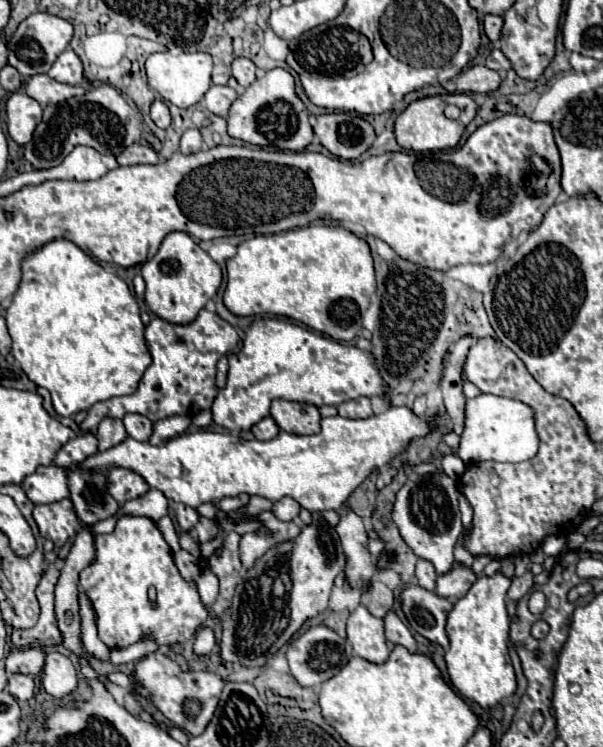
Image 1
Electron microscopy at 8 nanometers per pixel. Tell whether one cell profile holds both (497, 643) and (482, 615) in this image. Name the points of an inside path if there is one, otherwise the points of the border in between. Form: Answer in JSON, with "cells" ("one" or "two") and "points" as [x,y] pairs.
{"cells":"one","points":[[498,640]]}

